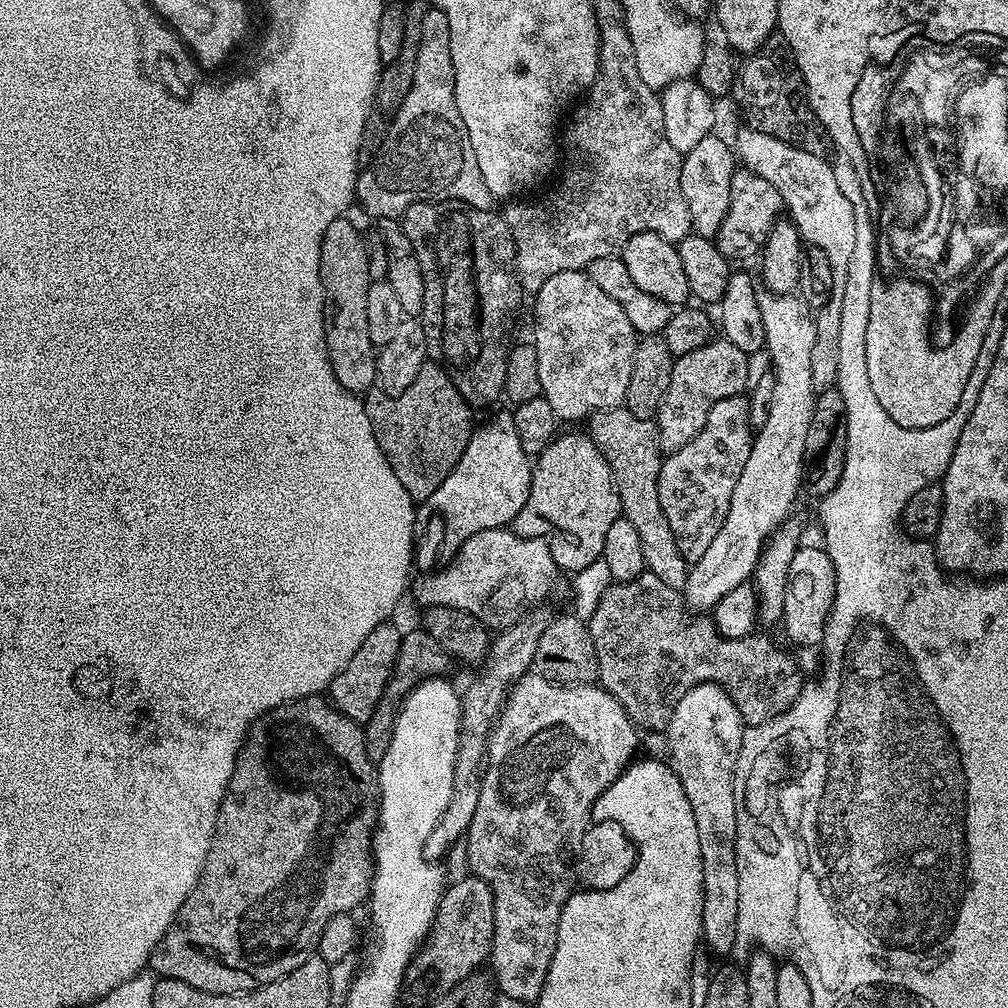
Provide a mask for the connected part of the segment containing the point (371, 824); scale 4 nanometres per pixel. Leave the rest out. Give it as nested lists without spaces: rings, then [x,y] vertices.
[[[323,695],[306,696],[302,700],[291,700],[289,704],[284,704],[281,708],[275,708],[272,712],[266,712],[259,720],[253,723],[252,727],[248,729],[248,734],[243,746],[240,748],[240,753],[236,759],[234,766],[234,774],[228,783],[228,792],[224,796],[224,801],[220,803],[220,814],[216,817],[216,834],[212,838],[212,849],[208,851],[208,857],[204,863],[204,869],[200,871],[200,880],[196,883],[196,888],[188,896],[187,902],[180,908],[179,914],[172,925],[168,927],[168,932],[160,941],[157,942],[156,948],[152,951],[152,958],[150,961],[150,968],[157,977],[165,980],[181,980],[186,982],[186,986],[194,986],[203,992],[219,992],[221,994],[239,994],[242,992],[250,992],[254,988],[259,988],[262,984],[269,984],[278,978],[282,978],[286,974],[290,974],[298,966],[302,966],[302,962],[306,962],[317,951],[320,943],[320,935],[322,930],[326,930],[326,922],[330,922],[330,918],[334,918],[340,912],[351,913],[352,908],[356,908],[365,903],[369,899],[372,890],[372,874],[374,865],[370,855],[372,847],[372,833],[376,831],[376,818],[378,815],[378,805],[380,803],[380,782],[378,779],[378,768],[375,763],[372,763],[366,754],[366,746],[364,745],[364,730],[357,721],[348,719],[343,716],[340,711],[335,708]]]

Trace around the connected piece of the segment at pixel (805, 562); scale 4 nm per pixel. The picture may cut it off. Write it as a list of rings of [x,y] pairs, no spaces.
[[[797,547],[794,558],[790,561],[782,629],[784,628],[785,634],[796,644],[819,645],[824,637],[824,627],[834,602],[836,575],[823,547],[804,547]]]

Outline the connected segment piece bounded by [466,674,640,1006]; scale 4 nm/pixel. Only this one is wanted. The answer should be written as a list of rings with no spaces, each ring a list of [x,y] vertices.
[[[525,674],[512,685],[508,691],[508,697],[504,702],[504,709],[492,725],[492,731],[488,734],[488,755],[484,766],[484,777],[478,794],[478,810],[474,810],[474,818],[470,822],[466,833],[468,840],[468,864],[471,875],[482,878],[490,886],[494,894],[494,942],[492,943],[492,955],[490,957],[490,971],[494,977],[494,983],[501,993],[515,1000],[520,1000],[526,1006],[531,1005],[540,996],[544,989],[546,974],[550,970],[550,962],[554,958],[554,946],[558,942],[558,922],[571,890],[568,885],[571,881],[568,877],[568,864],[572,859],[573,849],[583,844],[586,818],[589,814],[589,805],[602,794],[604,784],[609,784],[618,779],[625,768],[633,763],[637,755],[636,747],[640,740],[636,737],[637,725],[633,724],[627,710],[617,702],[605,688],[591,684],[552,684],[547,678],[539,674]]]

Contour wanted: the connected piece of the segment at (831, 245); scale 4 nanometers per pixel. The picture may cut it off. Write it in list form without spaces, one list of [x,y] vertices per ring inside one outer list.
[[[747,126],[741,127],[741,132],[734,139],[734,152],[739,163],[754,174],[761,175],[778,190],[783,200],[783,207],[792,216],[791,223],[800,232],[800,239],[805,245],[826,250],[826,258],[830,258],[830,270],[834,278],[834,286],[830,298],[823,306],[815,309],[814,345],[810,354],[810,370],[812,385],[823,390],[835,385],[838,370],[838,333],[842,331],[842,294],[846,294],[846,278],[850,270],[850,254],[854,254],[854,214],[858,211],[853,199],[847,192],[838,190],[838,178],[834,178],[833,165],[826,162],[824,156],[815,156],[806,150],[798,150],[778,138],[770,138],[770,134],[762,134]]]

